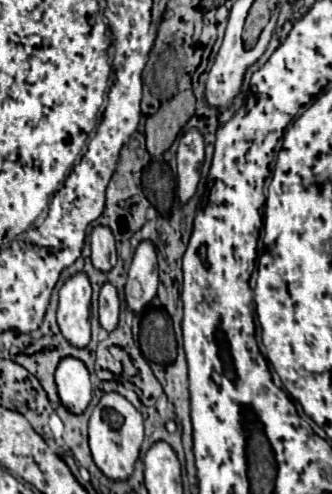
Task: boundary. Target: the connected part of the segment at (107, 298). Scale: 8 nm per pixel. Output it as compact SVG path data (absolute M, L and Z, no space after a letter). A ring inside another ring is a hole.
M106 282L102 286L98 302L100 302L100 324L102 324L102 328L106 328L110 332L116 328L118 312L120 312L120 300L118 300L114 284Z

